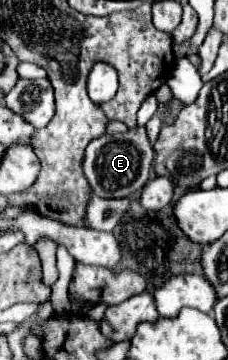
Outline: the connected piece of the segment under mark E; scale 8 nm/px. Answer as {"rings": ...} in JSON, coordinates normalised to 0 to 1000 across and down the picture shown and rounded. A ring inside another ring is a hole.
{"rings":[[[627,350],[575,356],[539,372],[452,372],[390,394],[364,439],[364,483],[399,528],[443,550],[566,550],[610,533],[654,500],[671,450],[671,406]]]}

